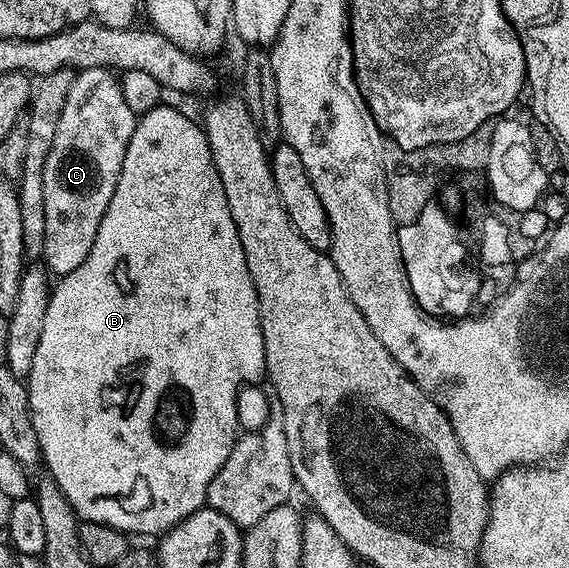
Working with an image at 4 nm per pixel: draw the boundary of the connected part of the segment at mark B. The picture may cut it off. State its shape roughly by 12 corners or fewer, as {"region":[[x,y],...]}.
{"region":[[143,113],[28,371],[81,521],[207,505],[264,375],[204,129]]}

